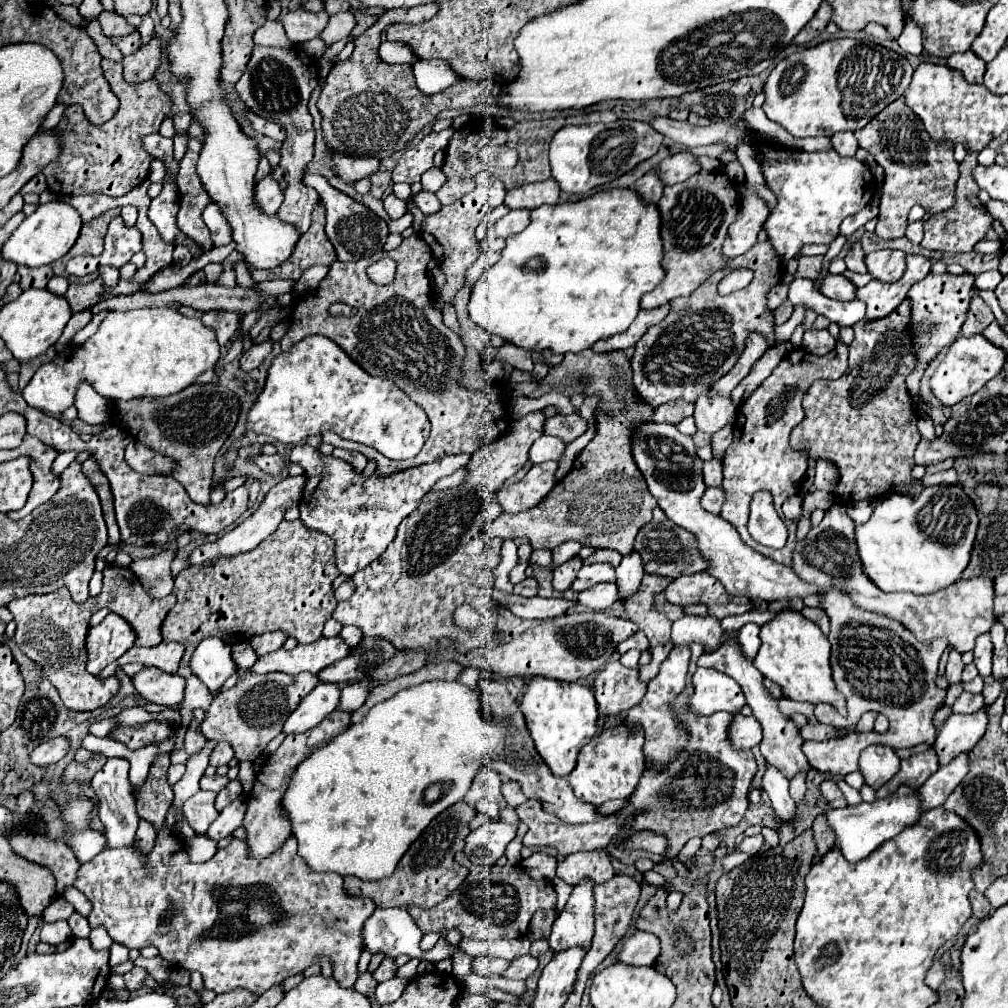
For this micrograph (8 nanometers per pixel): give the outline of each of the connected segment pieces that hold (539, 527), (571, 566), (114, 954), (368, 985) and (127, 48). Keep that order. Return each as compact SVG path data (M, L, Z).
M594 350L576 354L568 352L564 354L564 362L560 366L550 368L546 382L570 384L576 378L586 378L586 394L600 392L600 406L614 414L600 416L596 438L582 450L572 470L556 484L542 504L520 514L502 512L502 516L490 524L490 536L528 538L532 548L546 550L554 550L566 540L578 540L582 546L612 548L622 556L632 552L634 536L646 522L652 520L656 500L648 492L648 486L630 454L632 426L638 422L650 422L654 410L634 396L630 376L630 358L622 350L606 354L596 354Z
M576 556L574 560L568 560L566 564L562 564L560 568L554 570L554 578L552 578L552 586L556 592L566 592L570 588L570 584L576 578L578 568L582 566L582 560Z
M112 944L112 948L110 948L110 966L116 968L118 964L122 964L126 960L128 960L128 950L120 944Z
M364 972L364 974L360 974L360 976L358 976L358 980L356 980L356 986L354 986L354 988L356 988L360 994L364 994L364 996L372 996L372 994L374 994L376 984L378 984L378 982L374 982L374 980L372 980L372 974L370 974L370 972Z
M132 32L130 36L124 36L124 38L116 38L114 44L120 48L120 52L126 56L126 54L132 54L140 48L140 32Z

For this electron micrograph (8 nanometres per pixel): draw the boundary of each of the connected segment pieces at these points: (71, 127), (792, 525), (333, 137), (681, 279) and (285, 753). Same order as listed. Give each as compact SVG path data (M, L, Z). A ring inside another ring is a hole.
M102 60L102 70L112 92L120 100L116 116L102 126L94 126L84 116L78 104L64 110L62 120L54 128L60 138L60 158L50 162L42 172L48 180L48 188L60 196L76 194L106 194L106 196L124 196L134 186L142 184L148 176L150 154L142 150L142 136L154 134L160 128L160 122L166 118L172 102L170 96L158 88L158 82L146 80L142 84L128 84L122 78L122 64L112 60Z
M836 342L836 348L822 358L808 354L802 348L794 350L786 358L782 358L782 362L774 368L774 372L740 406L740 416L734 424L734 440L728 446L728 450L724 454L724 462L722 462L722 466L724 466L722 488L726 492L726 500L724 500L720 516L724 514L724 518L738 530L740 538L748 546L752 546L760 554L766 554L768 558L772 558L778 564L786 564L786 566L792 564L792 550L796 544L796 522L784 518L780 508L788 496L798 492L798 488L802 484L800 480L804 478L804 474L808 470L808 456L790 446L790 432L804 420L802 396L806 394L812 380L818 380L818 378L838 380L840 376L846 374L846 370L848 370L848 346L844 346L840 342ZM756 490L772 492L774 508L788 528L788 542L782 550L774 550L774 548L754 542L746 530L750 500Z
M429 3L410 9L386 11L374 26L370 26L354 40L352 56L332 68L318 98L322 130L330 148L336 148L338 152L350 156L376 156L384 160L394 152L404 150L426 124L436 120L438 112L450 108L472 108L484 104L486 96L498 96L498 84L490 80L462 80L440 94L426 96L416 88L412 66L386 64L380 60L378 46L381 33L388 23L419 24L430 20L438 9L439 5L436 3Z
M700 170L694 178L686 182L666 186L664 196L656 204L660 210L660 232L664 244L662 268L666 272L662 284L652 292L644 294L640 308L652 310L662 304L672 302L680 296L690 296L712 272L722 270L728 260L722 258L720 250L726 240L726 230L734 222L740 202L734 184L722 172Z
M334 710L330 716L326 716L326 720L322 720L322 724L318 724L318 728L312 728L310 732L298 734L298 736L286 736L284 742L280 744L280 748L272 756L266 758L266 764L262 764L262 768L256 776L256 786L248 796L248 810L246 810L246 816L242 822L242 826L246 828L246 844L248 844L250 858L262 860L266 856L272 856L290 838L290 820L286 820L286 816L282 816L278 806L290 784L292 772L306 756L310 756L320 746L326 746L334 736L342 734L348 726L350 726L350 714Z

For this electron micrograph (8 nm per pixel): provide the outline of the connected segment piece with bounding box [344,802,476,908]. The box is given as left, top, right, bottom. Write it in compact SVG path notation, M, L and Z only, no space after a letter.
M456 802L454 806L450 806L448 810L444 810L440 816L432 820L432 824L420 834L420 838L402 856L392 876L376 882L362 882L354 876L346 876L344 892L354 898L370 898L378 908L392 908L392 906L408 908L410 904L416 904L420 908L432 908L440 904L468 876L468 870L454 860L454 854L464 848L466 826L474 818L474 814L476 810L466 802Z

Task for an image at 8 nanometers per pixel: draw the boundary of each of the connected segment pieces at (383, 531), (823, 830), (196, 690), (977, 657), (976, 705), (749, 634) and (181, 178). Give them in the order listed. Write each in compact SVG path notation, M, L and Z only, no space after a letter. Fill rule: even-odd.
M308 444L294 446L290 460L300 464L308 478L298 506L302 524L310 530L328 534L336 542L336 566L344 576L352 578L388 548L388 544L396 538L400 522L418 508L422 496L440 478L464 468L470 462L470 454L444 456L432 464L396 472L388 478L376 478L374 474L364 478L362 472L354 472L344 460L324 456Z
M822 814L816 818L812 830L814 830L814 840L816 840L818 856L822 858L826 852L830 852L830 850L836 846L836 842L834 842L834 832L826 826L826 820L824 820Z
M190 676L186 680L186 690L184 690L184 700L180 704L180 716L182 716L182 722L180 726L182 728L188 728L190 724L190 714L194 714L196 708L208 708L208 704L212 702L212 694L208 692L208 688L196 680L196 676Z
M990 634L978 636L976 648L974 648L974 664L976 664L978 674L982 678L992 674L992 640L990 640Z
M962 692L960 698L954 702L952 710L954 710L954 712L960 712L960 714L974 714L974 712L978 712L982 706L984 706L984 698L982 698L980 694L974 696L974 694Z
M746 624L740 634L738 634L738 640L742 644L742 652L748 660L752 660L760 648L760 638L758 638L758 632L760 628L756 624Z
M188 138L188 148L184 158L180 160L180 172L178 172L178 192L180 192L180 210L178 210L178 228L200 242L204 246L204 252L212 250L210 242L210 232L202 220L202 210L208 206L210 198L206 190L202 188L202 182L196 174L196 160L202 148L202 141L196 138Z

